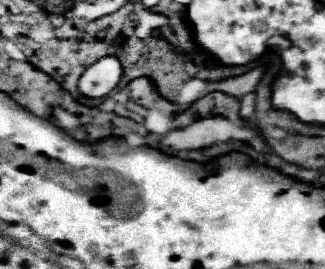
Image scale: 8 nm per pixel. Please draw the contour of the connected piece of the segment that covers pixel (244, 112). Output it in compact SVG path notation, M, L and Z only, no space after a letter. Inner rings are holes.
M247 94L241 98L241 118L243 120L249 120L253 116L253 110L255 110L255 94Z

